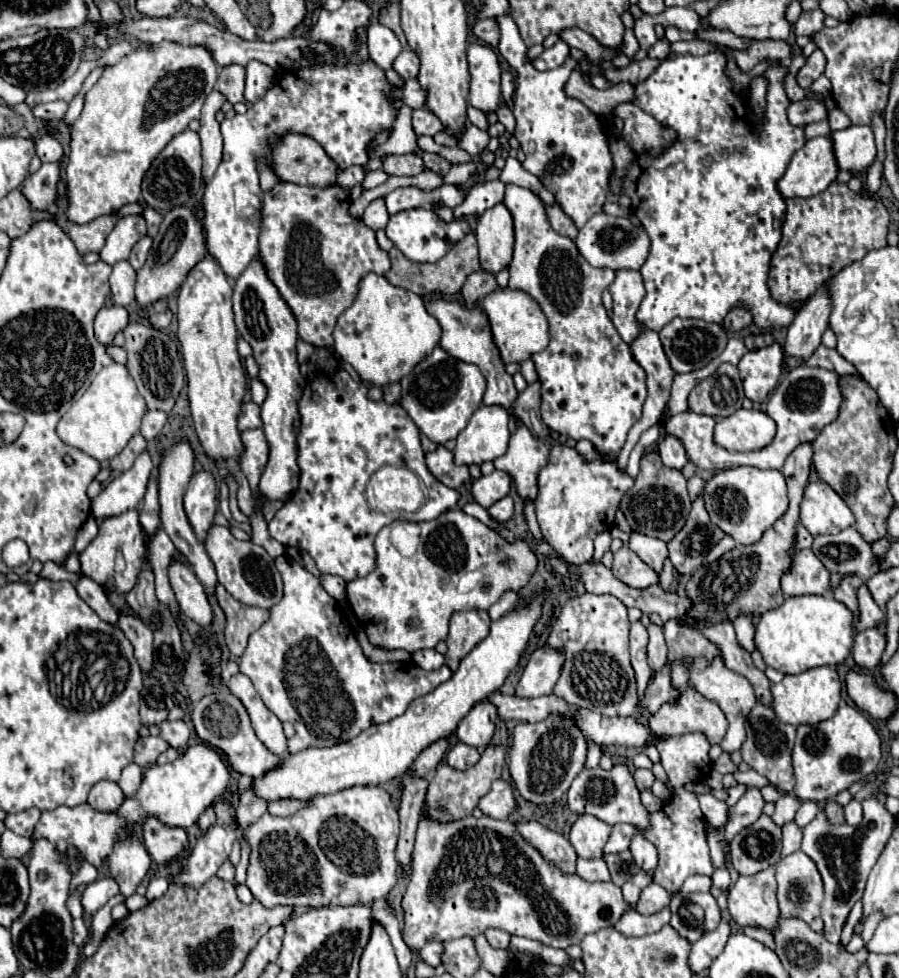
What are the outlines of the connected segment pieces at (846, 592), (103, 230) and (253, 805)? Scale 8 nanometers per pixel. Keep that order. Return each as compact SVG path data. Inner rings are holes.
M843 575L839 585L833 589L833 597L841 603L845 603L851 611L857 613L857 589L863 581L857 575Z
M133 203L133 205L121 207L119 211L115 211L111 215L97 217L95 221L91 221L87 225L75 225L75 223L67 221L65 213L59 213L59 225L73 239L73 243L77 245L77 251L81 255L91 253L91 251L99 253L103 249L103 245L105 245L107 235L111 233L111 229L115 227L115 223L121 217L125 217L125 215L141 215L141 213L143 213L143 207L139 203Z
M241 775L239 777L239 801L235 805L237 811L237 819L241 823L243 829L247 829L249 825L253 825L255 821L259 821L259 817L263 817L263 813L267 813L267 803L257 799L247 787L251 785L253 779Z

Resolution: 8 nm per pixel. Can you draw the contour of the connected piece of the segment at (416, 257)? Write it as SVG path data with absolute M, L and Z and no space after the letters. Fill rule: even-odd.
M411 209L411 211L401 211L397 215L391 215L387 227L385 227L387 237L395 243L397 249L401 249L401 253L415 261L415 263L435 263L437 259L441 259L449 247L459 241L465 233L469 233L469 225L467 221L453 221L453 223L445 223L437 217L435 211L427 211L427 209Z

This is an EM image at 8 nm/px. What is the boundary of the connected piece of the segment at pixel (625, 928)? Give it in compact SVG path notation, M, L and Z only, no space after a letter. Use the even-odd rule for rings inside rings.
M627 909L623 913L623 917L617 921L615 929L619 933L623 933L625 937L643 937L643 935L649 935L649 933L657 933L663 925L667 925L671 919L671 913L669 909L663 909L655 915L641 915L637 913L635 909Z

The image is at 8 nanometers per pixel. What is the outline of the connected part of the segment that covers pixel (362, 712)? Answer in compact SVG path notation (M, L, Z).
M281 555L275 565L283 577L285 595L269 611L269 621L249 637L249 645L239 659L239 669L247 675L263 703L281 721L295 725L295 737L289 739L289 751L297 753L307 747L331 747L355 739L361 731L377 723L387 723L405 713L409 703L437 689L441 683L453 677L453 671L443 665L437 671L425 671L413 661L409 663L373 663L363 655L361 645L355 639L349 623L341 615L337 601L321 587L319 579L303 569L295 559Z

